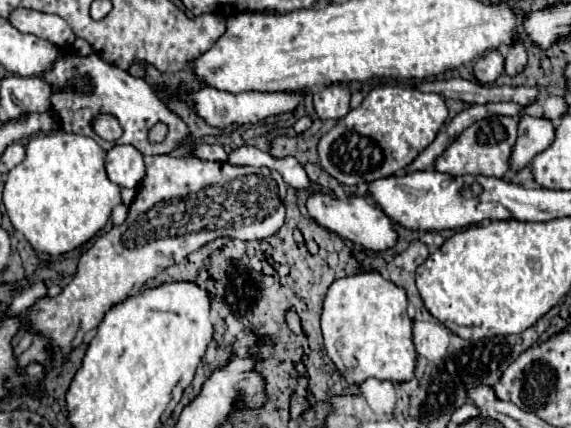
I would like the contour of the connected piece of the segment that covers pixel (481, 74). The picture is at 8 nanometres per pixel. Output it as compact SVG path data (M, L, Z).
M488 51L474 63L474 77L482 85L492 85L504 73L504 57L500 51Z

